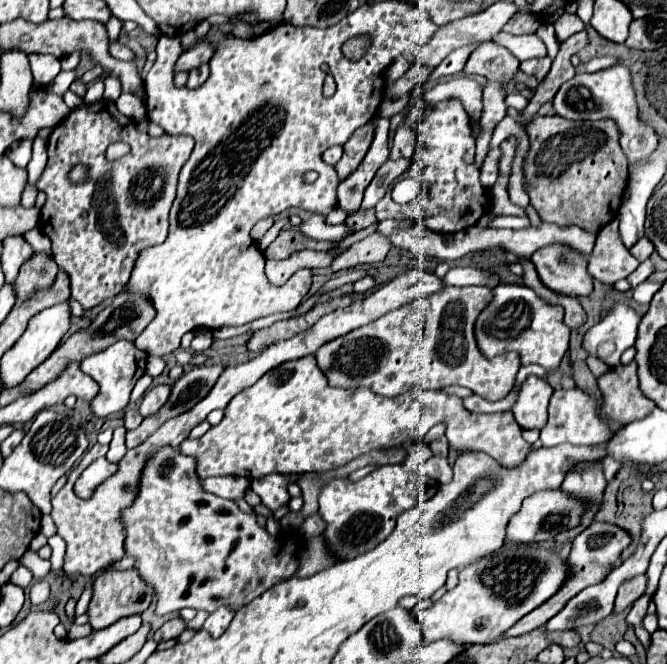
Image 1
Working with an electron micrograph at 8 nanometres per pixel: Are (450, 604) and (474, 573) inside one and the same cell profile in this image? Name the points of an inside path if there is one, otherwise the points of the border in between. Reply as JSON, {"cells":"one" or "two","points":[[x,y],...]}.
{"cells":"one","points":[[463,590]]}

